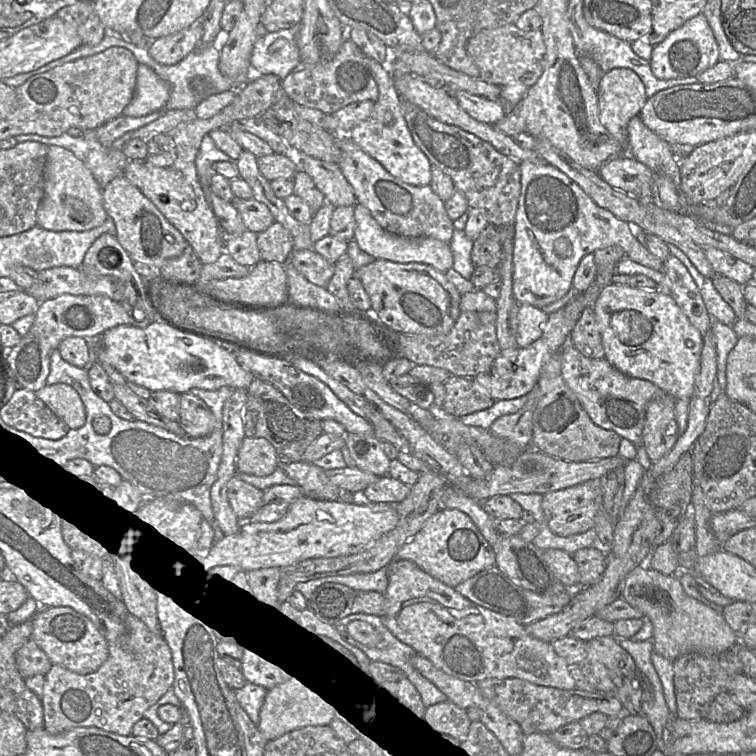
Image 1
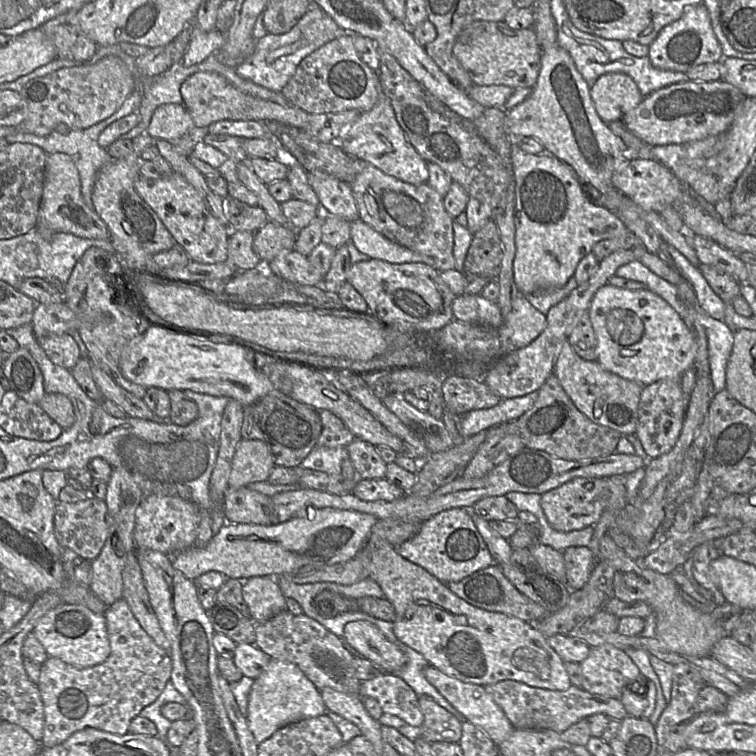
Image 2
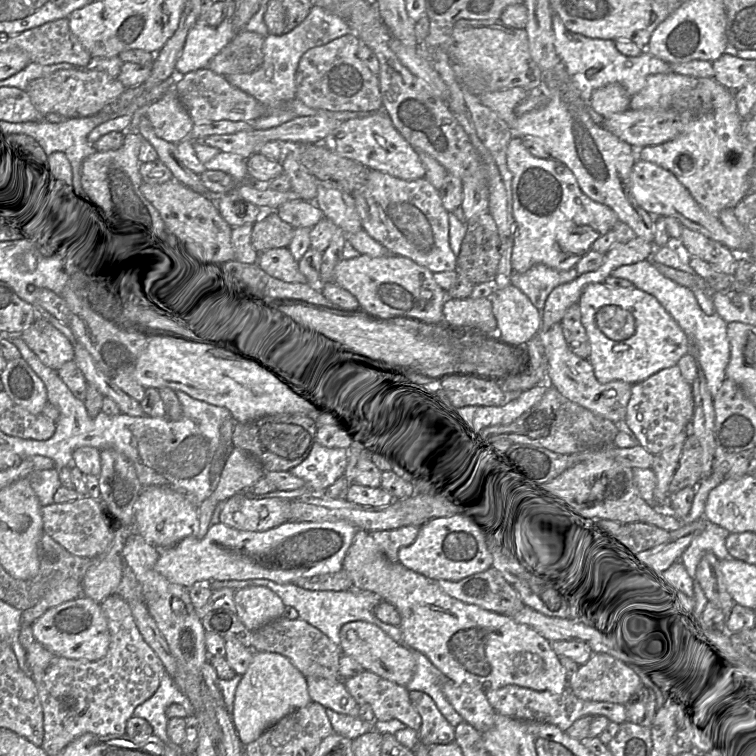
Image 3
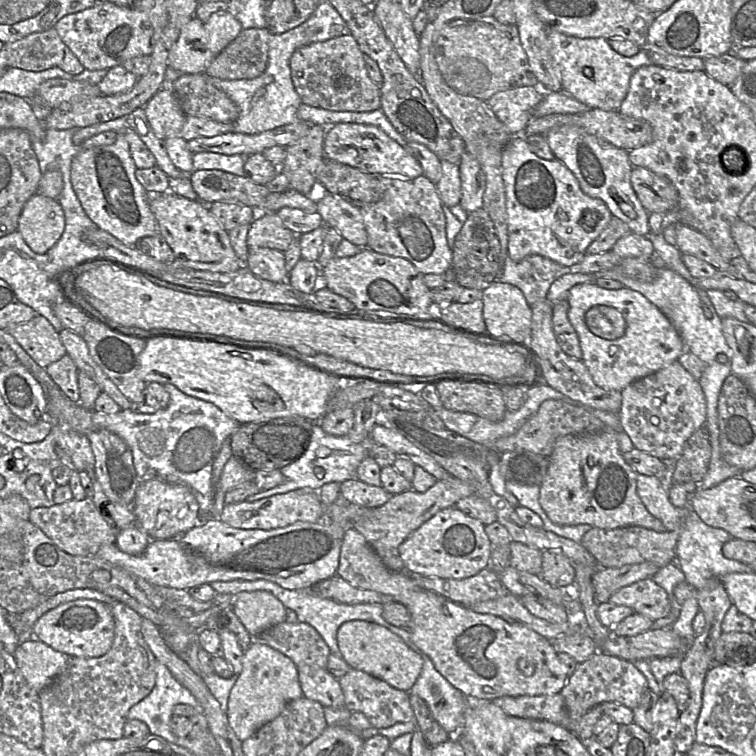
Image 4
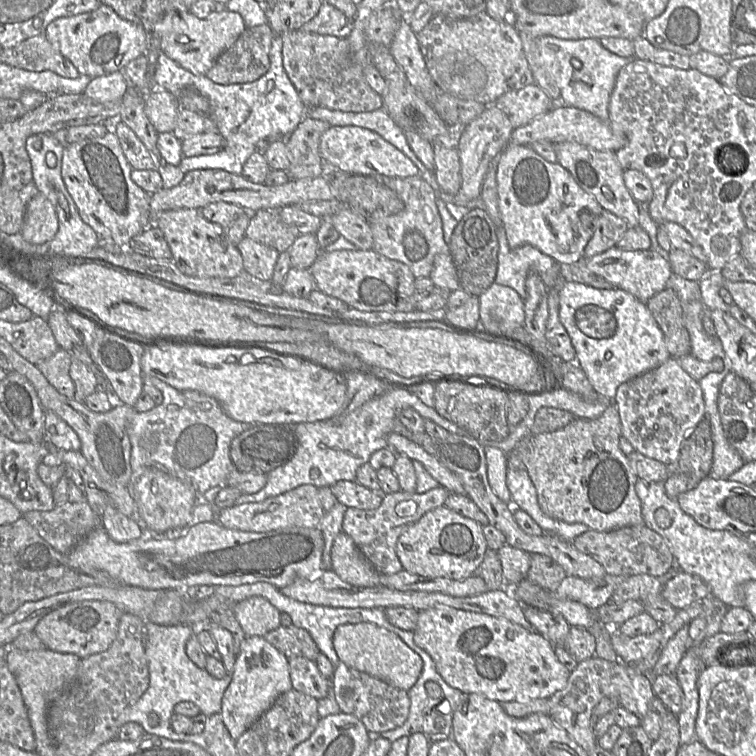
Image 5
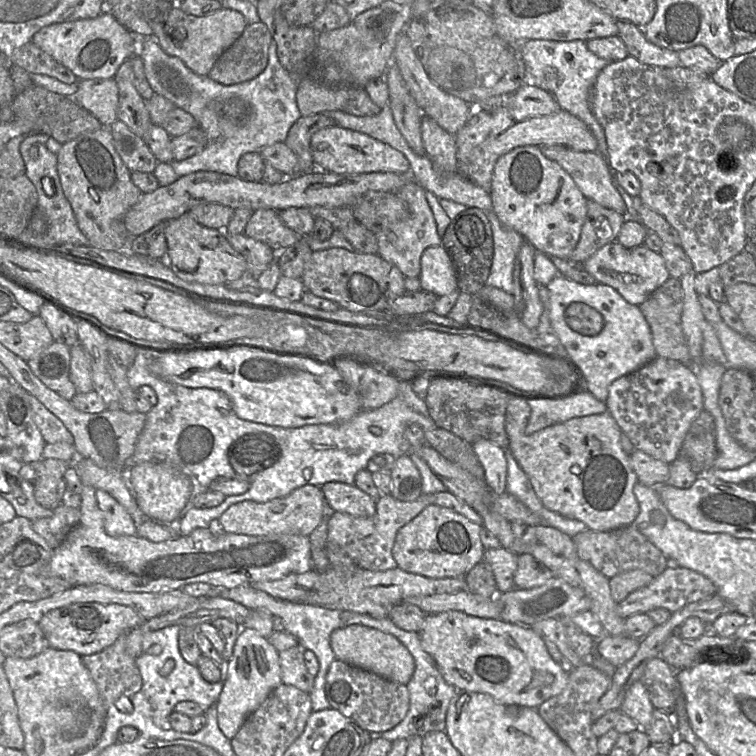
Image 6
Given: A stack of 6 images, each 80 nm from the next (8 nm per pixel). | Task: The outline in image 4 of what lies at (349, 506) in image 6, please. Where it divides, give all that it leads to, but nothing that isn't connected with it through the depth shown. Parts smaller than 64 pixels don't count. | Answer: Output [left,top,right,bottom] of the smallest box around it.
[339,478,391,508]

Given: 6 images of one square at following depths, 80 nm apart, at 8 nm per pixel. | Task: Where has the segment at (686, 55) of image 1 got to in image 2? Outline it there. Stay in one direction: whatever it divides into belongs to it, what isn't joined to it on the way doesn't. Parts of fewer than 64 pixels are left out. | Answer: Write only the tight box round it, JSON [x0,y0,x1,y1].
[648,3,723,73]

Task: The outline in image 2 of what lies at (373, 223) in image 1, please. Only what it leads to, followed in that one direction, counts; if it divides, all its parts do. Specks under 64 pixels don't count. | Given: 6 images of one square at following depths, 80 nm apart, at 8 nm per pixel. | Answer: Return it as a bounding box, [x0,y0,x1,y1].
[350,218,436,268]

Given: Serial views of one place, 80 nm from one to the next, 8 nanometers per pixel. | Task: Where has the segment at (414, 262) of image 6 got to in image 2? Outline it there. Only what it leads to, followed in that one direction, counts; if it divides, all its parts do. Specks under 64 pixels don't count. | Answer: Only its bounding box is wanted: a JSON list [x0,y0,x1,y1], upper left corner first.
[350,161,455,271]

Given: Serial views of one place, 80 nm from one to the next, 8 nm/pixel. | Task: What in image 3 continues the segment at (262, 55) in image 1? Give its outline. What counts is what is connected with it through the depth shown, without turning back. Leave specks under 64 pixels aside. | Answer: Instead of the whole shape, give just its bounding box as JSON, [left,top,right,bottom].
[223,5,353,130]

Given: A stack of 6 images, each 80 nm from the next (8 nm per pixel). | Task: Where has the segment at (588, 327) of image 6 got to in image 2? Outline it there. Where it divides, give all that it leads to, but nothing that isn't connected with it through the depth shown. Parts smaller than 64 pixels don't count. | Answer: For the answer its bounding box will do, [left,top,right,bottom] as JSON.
[588,284,696,386]

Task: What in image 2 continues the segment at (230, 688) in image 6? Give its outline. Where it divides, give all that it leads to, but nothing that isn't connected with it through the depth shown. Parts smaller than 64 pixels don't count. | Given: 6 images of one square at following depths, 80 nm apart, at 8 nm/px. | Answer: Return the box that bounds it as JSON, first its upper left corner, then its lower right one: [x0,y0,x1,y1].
[245,659,326,743]

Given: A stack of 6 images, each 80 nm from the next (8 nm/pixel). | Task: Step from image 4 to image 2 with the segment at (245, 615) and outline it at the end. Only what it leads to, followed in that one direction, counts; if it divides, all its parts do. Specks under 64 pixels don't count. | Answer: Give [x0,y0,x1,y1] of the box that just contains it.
[242,576,286,623]

